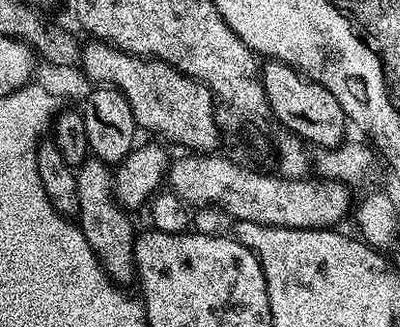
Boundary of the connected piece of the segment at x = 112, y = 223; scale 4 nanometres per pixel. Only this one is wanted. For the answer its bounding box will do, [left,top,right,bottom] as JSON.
[76,157,136,285]

